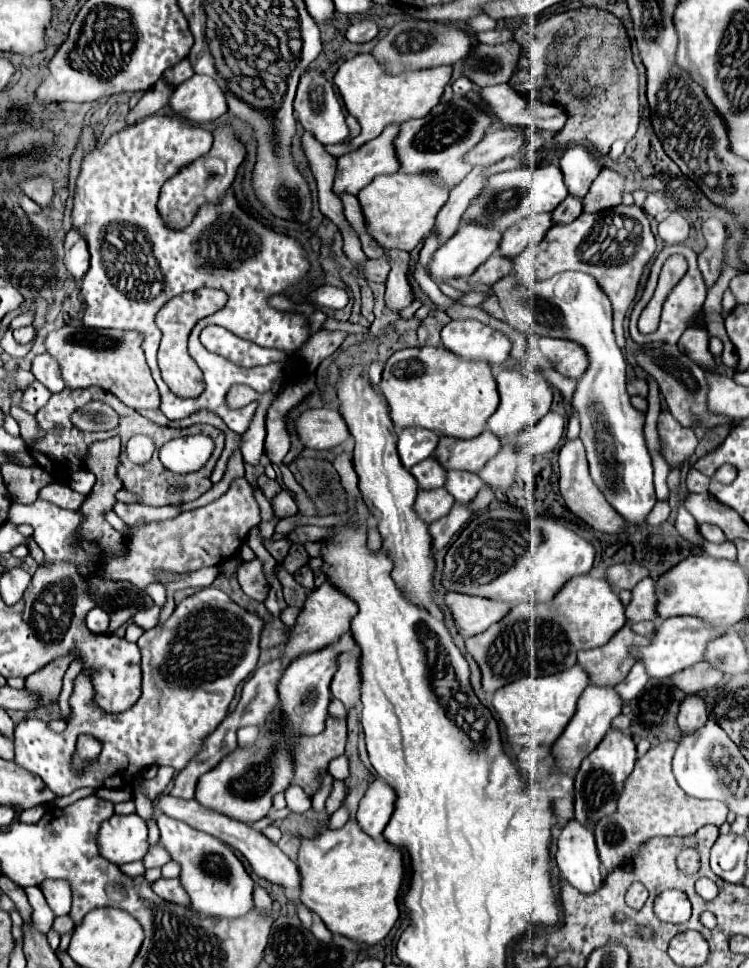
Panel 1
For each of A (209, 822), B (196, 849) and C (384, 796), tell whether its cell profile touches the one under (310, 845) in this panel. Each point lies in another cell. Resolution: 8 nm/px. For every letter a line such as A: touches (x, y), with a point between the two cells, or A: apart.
A: touches (298, 875)
B: apart
C: touches (367, 833)

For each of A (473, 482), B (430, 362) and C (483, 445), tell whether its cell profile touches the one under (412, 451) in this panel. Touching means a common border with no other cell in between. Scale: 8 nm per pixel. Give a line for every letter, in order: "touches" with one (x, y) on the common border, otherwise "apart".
A: apart
B: touches (419, 426)
C: touches (436, 446)

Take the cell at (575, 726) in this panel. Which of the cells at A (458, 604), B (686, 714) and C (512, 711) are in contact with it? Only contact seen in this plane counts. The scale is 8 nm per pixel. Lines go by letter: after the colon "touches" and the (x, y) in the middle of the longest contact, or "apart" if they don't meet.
A: apart
B: apart
C: touches (570, 718)

